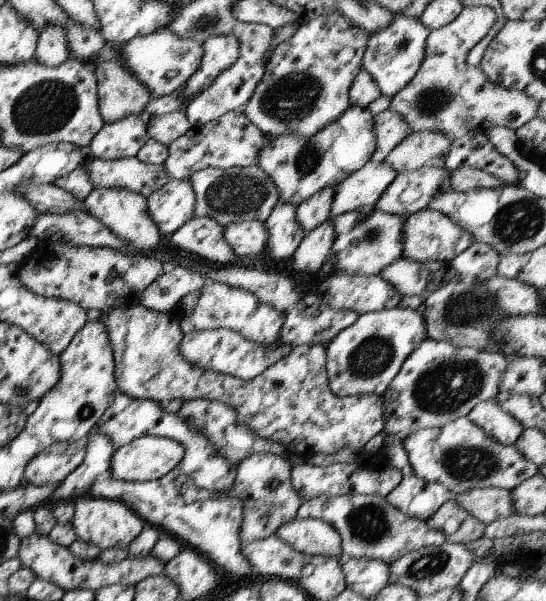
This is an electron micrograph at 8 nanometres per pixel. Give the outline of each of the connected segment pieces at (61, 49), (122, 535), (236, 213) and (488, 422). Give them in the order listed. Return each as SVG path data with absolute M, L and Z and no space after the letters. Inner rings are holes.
M47 24L36 38L34 61L37 64L53 68L63 64L69 57L67 42L65 42L65 30L57 24Z
M85 495L74 500L73 510L70 523L76 538L97 546L99 550L127 549L131 540L143 530L145 524L128 506L118 500Z
M258 166L233 168L204 168L187 178L195 194L195 218L210 218L220 227L232 222L256 220L264 222L277 202L277 188L271 178Z
M496 399L475 404L465 417L478 426L485 436L503 446L513 446L523 429L519 422L499 408Z

